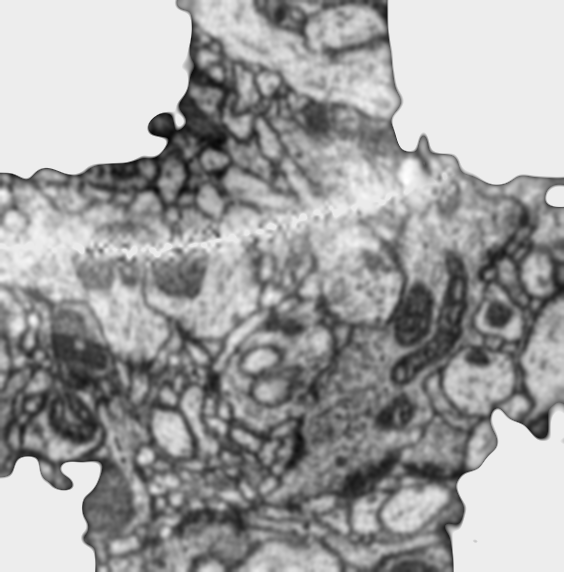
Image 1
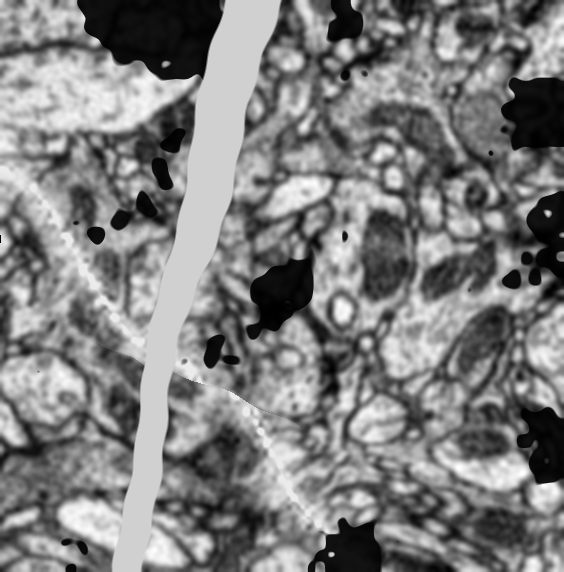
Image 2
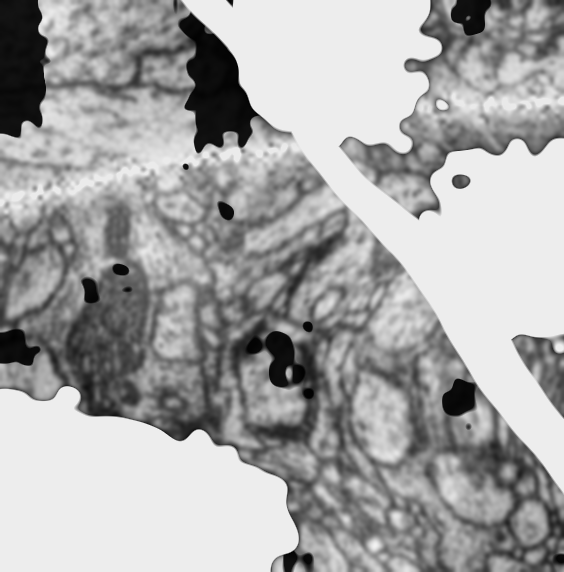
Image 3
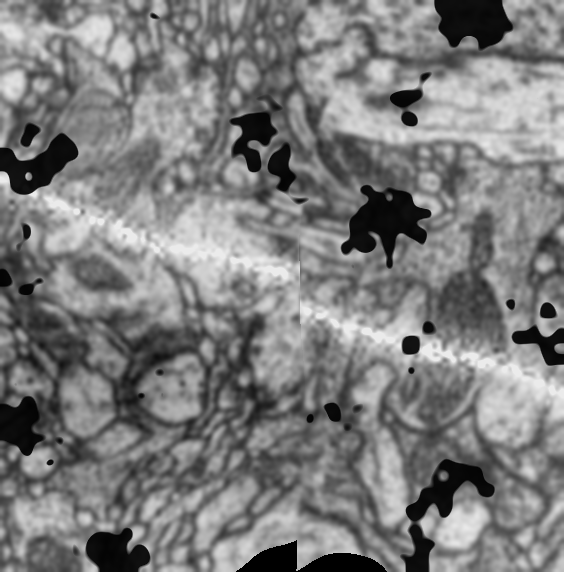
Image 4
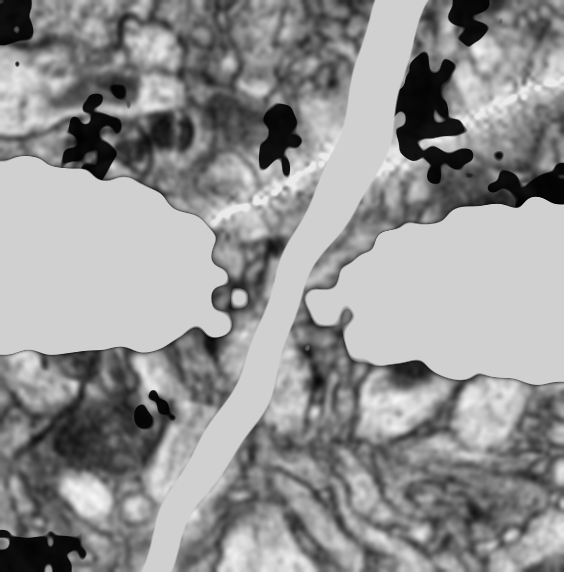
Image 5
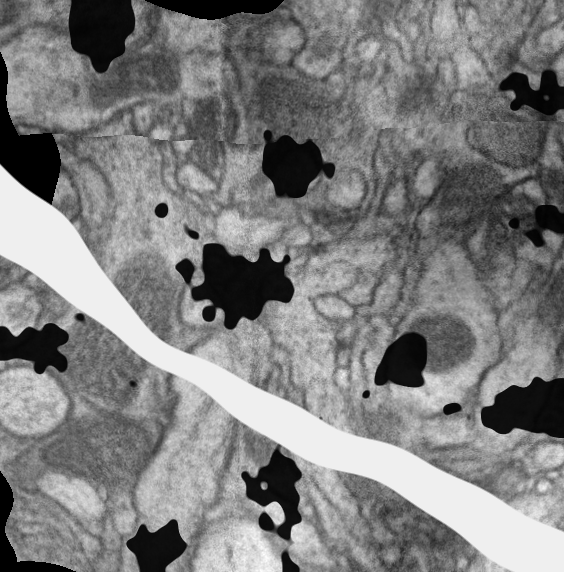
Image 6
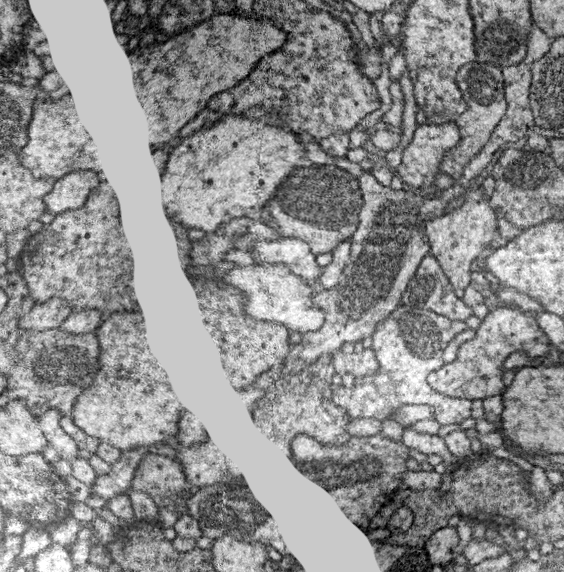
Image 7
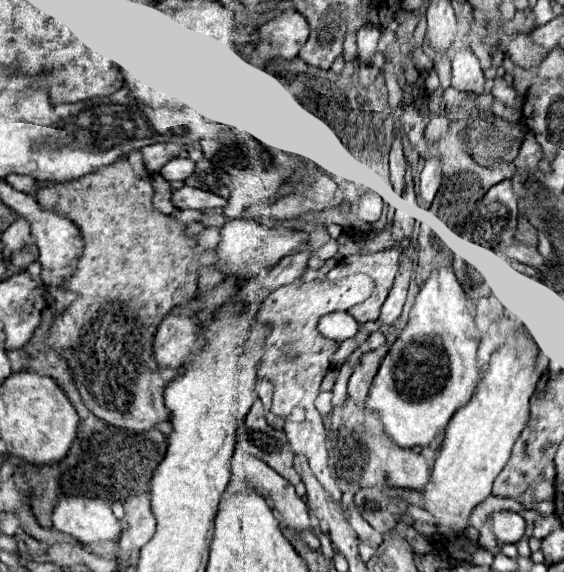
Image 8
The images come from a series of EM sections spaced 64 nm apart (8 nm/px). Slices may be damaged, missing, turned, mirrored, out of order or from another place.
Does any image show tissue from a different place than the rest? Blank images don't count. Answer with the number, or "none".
7

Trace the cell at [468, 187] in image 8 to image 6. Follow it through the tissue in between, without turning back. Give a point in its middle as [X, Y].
[470, 181]

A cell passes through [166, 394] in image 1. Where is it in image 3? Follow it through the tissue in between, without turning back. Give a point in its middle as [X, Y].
[350, 369]

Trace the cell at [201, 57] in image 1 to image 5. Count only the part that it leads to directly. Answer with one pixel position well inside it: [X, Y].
[329, 27]

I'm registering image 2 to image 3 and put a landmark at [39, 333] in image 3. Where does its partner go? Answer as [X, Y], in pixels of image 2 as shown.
[47, 350]

